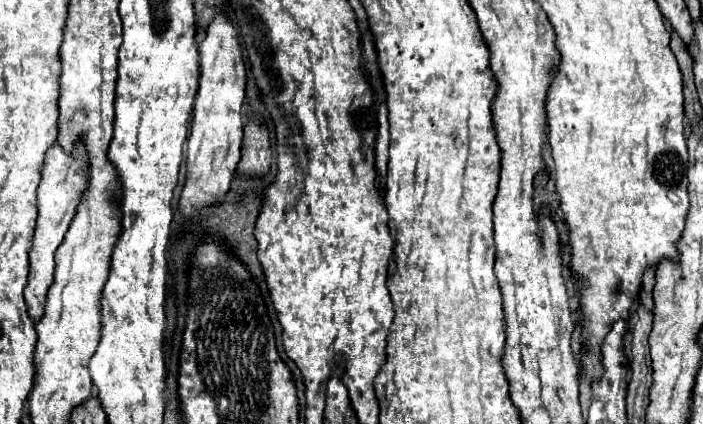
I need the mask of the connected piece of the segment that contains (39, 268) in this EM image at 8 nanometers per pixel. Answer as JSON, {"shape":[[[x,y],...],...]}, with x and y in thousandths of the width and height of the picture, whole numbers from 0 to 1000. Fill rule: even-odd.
{"shape":[[[77,340],[65,363],[65,387],[60,401],[60,429],[54,439],[54,524],[51,524],[48,575],[43,590],[40,675],[34,684],[40,741],[48,759],[57,755],[63,741],[65,693],[77,665],[77,594],[94,557],[94,542],[97,542],[97,533],[108,505],[108,491],[114,481],[114,462],[117,462],[122,434],[125,434],[125,392],[122,392],[119,354],[114,349],[114,363],[97,368],[85,349],[85,340]]]}

